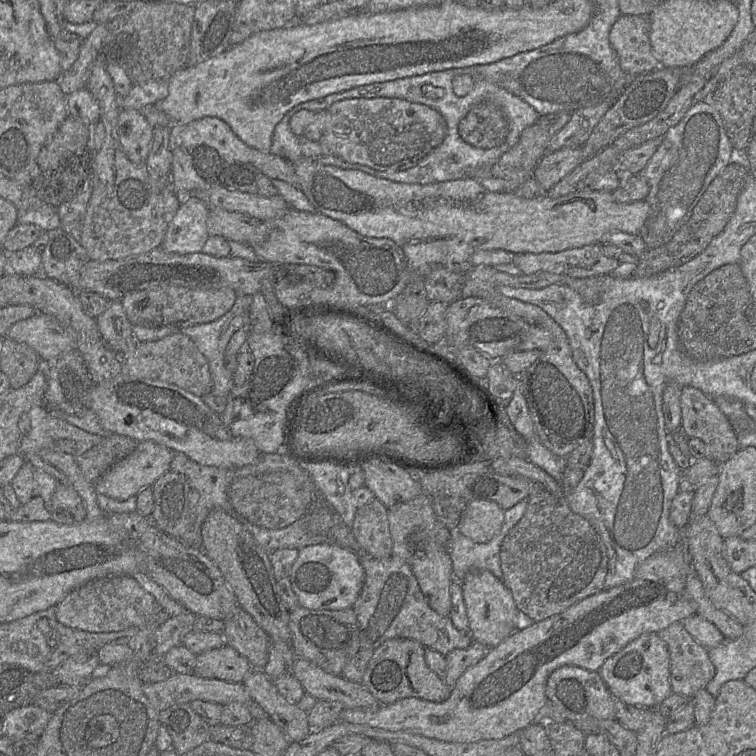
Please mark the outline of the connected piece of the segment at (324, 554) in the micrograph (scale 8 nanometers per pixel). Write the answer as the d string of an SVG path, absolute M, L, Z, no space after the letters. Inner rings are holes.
M320 543L299 549L289 579L300 606L311 610L342 610L352 608L358 599L364 570L353 551L333 543Z

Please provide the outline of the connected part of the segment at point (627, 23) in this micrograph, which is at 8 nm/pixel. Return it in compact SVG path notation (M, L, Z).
M626 15L621 16L613 24L609 41L617 53L622 70L630 77L648 73L664 67L654 56L650 43L650 16L649 15Z

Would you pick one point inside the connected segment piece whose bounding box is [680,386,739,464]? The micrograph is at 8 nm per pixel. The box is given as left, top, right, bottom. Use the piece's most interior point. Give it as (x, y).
(701, 418)

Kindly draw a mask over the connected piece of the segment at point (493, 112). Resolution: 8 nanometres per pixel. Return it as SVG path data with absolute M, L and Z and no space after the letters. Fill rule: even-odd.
M482 101L473 106L458 125L461 138L480 149L499 147L509 132L508 120L500 107Z

